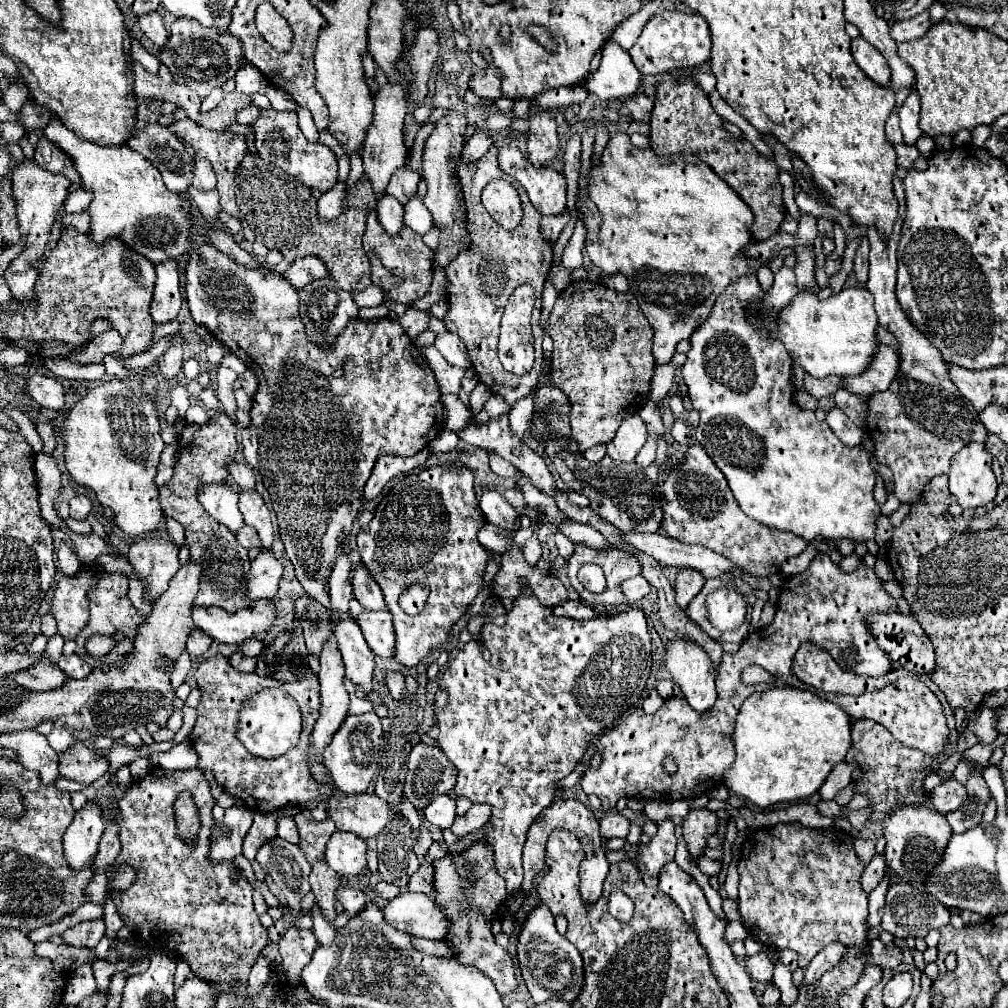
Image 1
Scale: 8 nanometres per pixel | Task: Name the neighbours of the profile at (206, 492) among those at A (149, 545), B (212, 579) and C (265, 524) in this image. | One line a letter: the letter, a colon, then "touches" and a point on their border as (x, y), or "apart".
A: apart
B: touches (206, 509)
C: touches (239, 508)

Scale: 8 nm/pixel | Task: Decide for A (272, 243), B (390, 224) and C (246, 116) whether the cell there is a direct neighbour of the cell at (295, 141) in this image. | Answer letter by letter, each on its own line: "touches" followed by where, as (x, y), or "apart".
A: touches (285, 172)
B: apart
C: touches (256, 119)

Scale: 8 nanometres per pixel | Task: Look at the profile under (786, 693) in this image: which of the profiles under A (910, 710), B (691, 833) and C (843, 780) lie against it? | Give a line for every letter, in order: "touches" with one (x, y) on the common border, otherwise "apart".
A: touches (838, 707)
B: apart
C: touches (828, 774)

